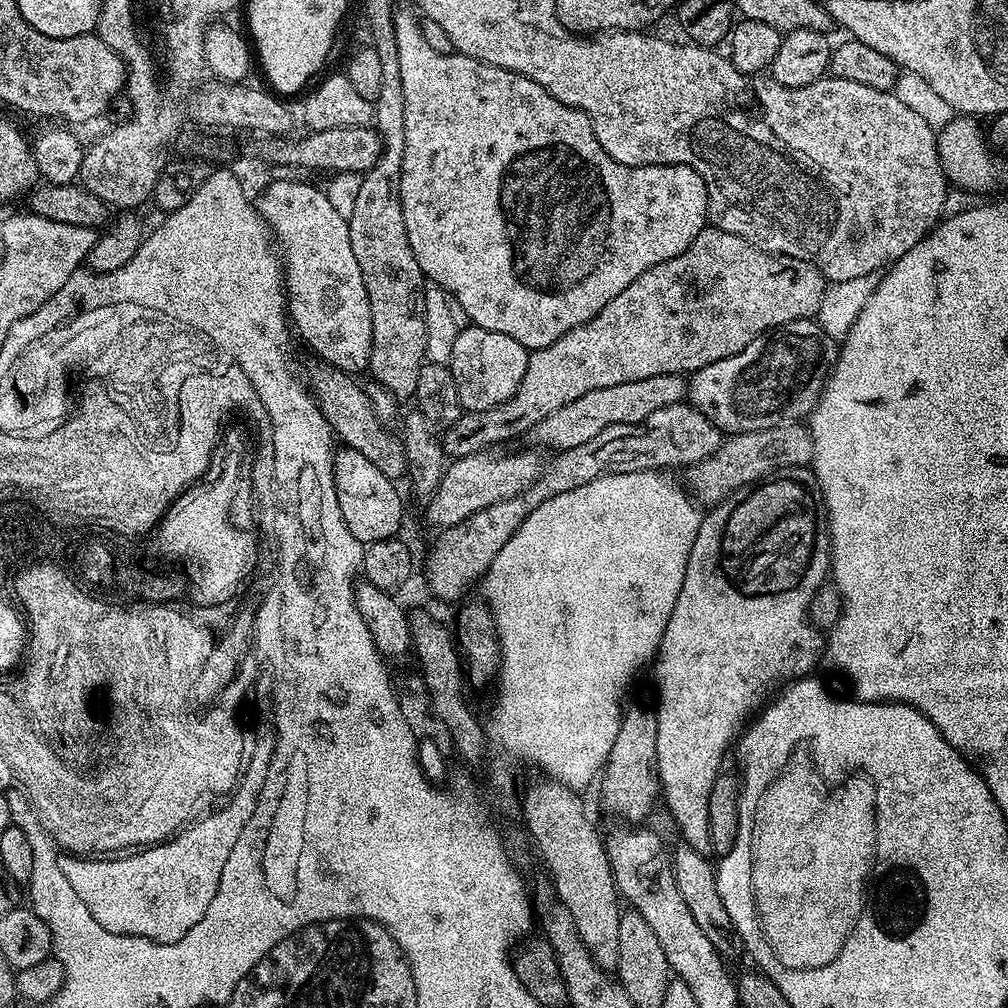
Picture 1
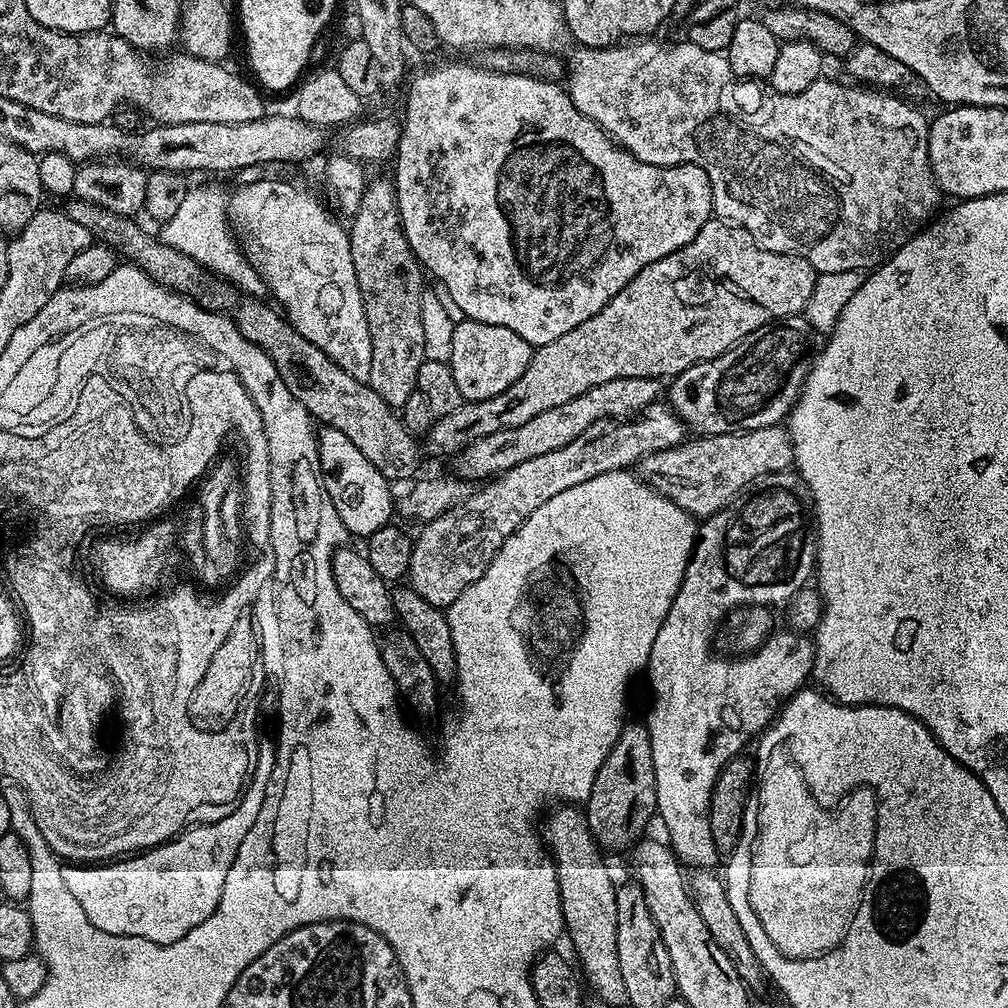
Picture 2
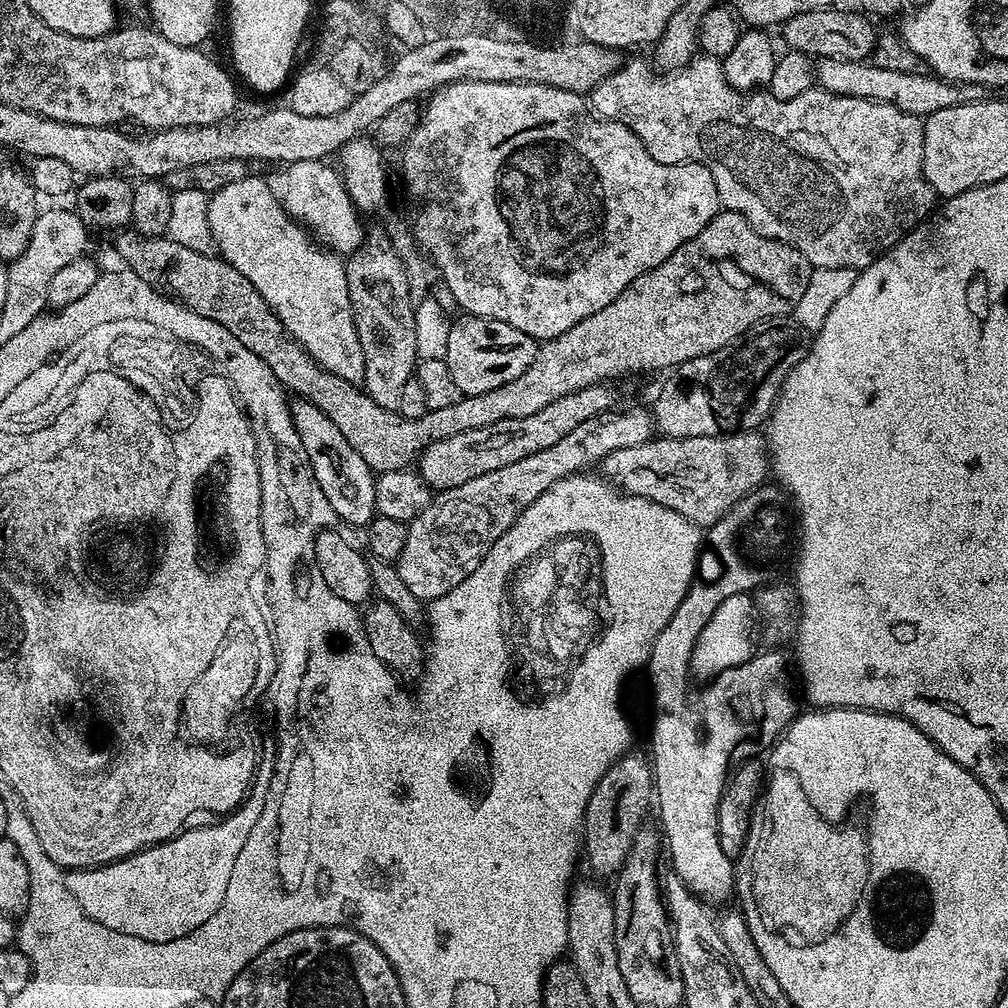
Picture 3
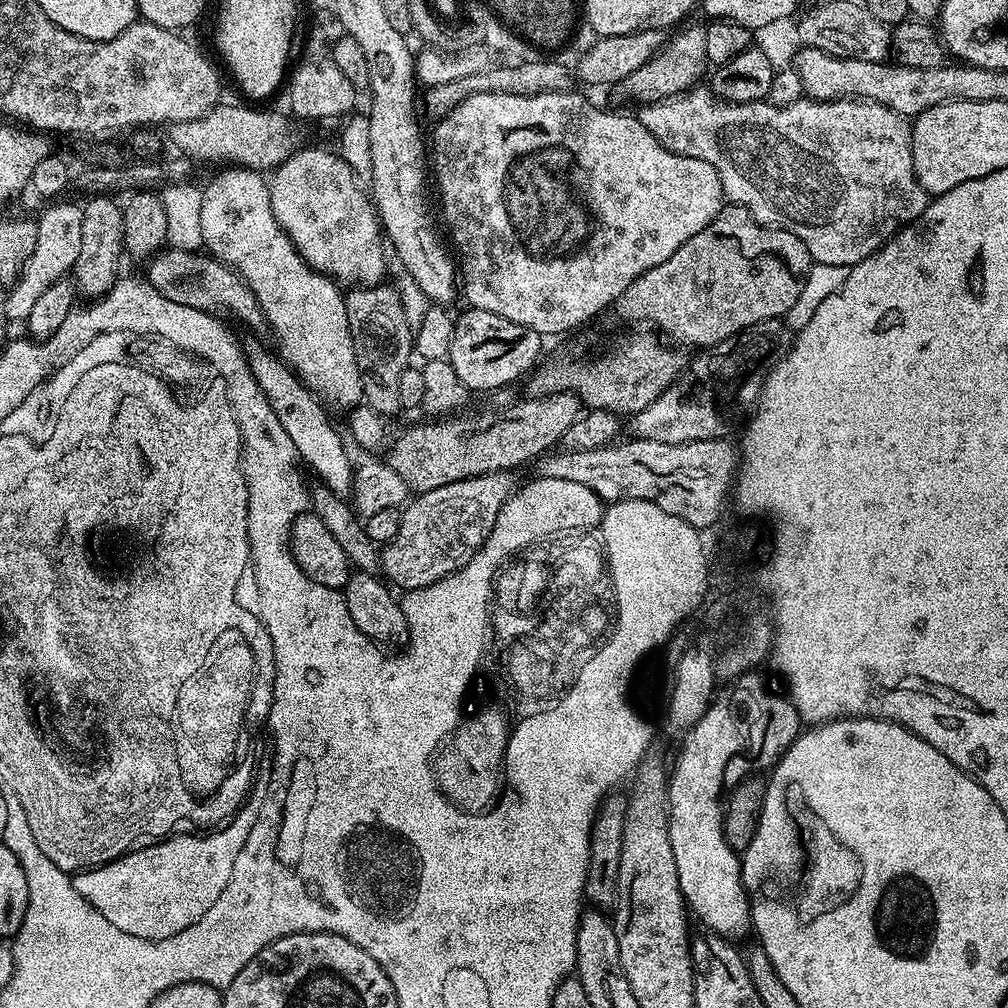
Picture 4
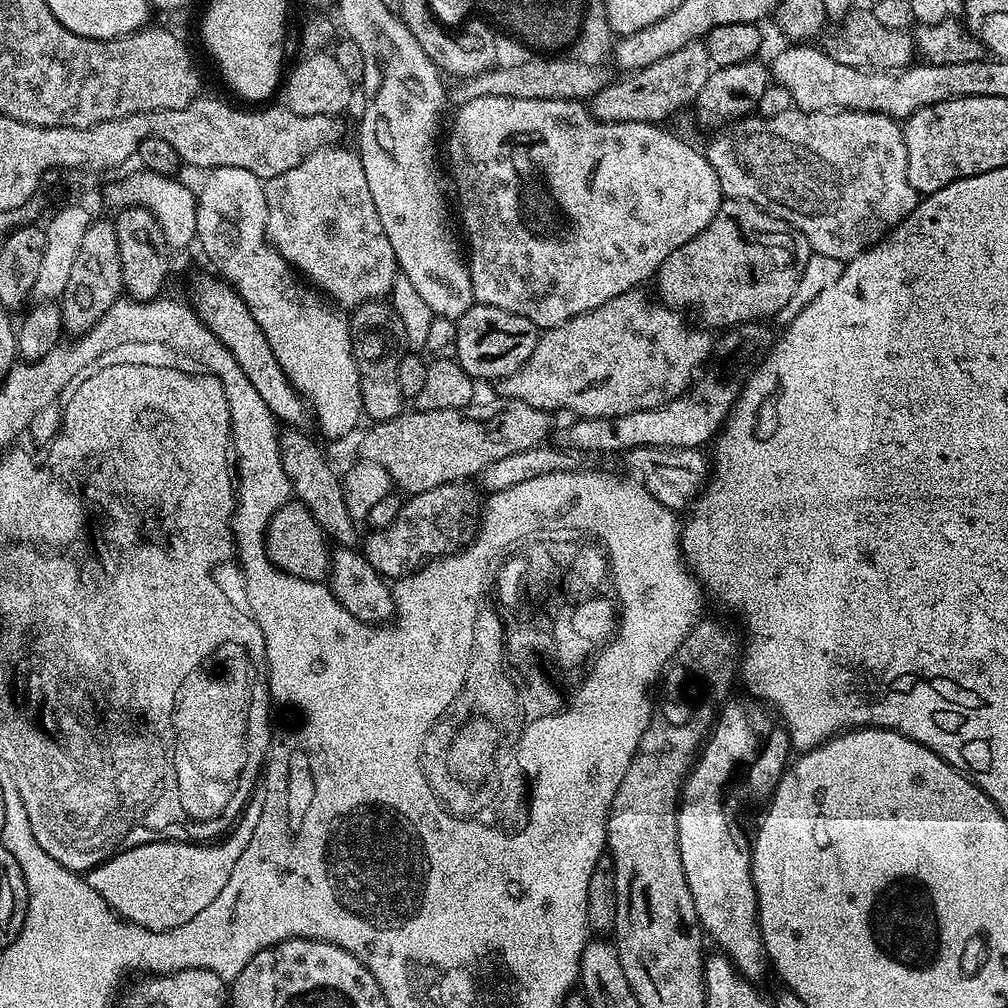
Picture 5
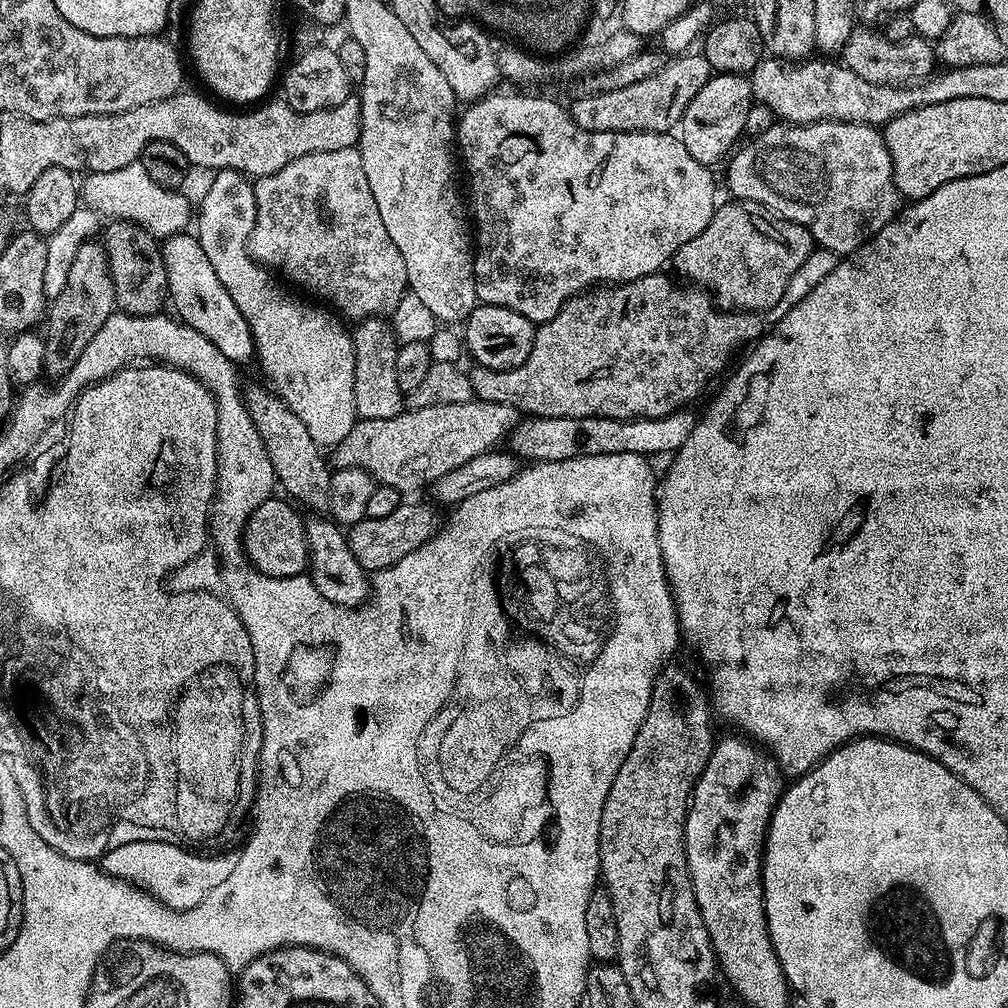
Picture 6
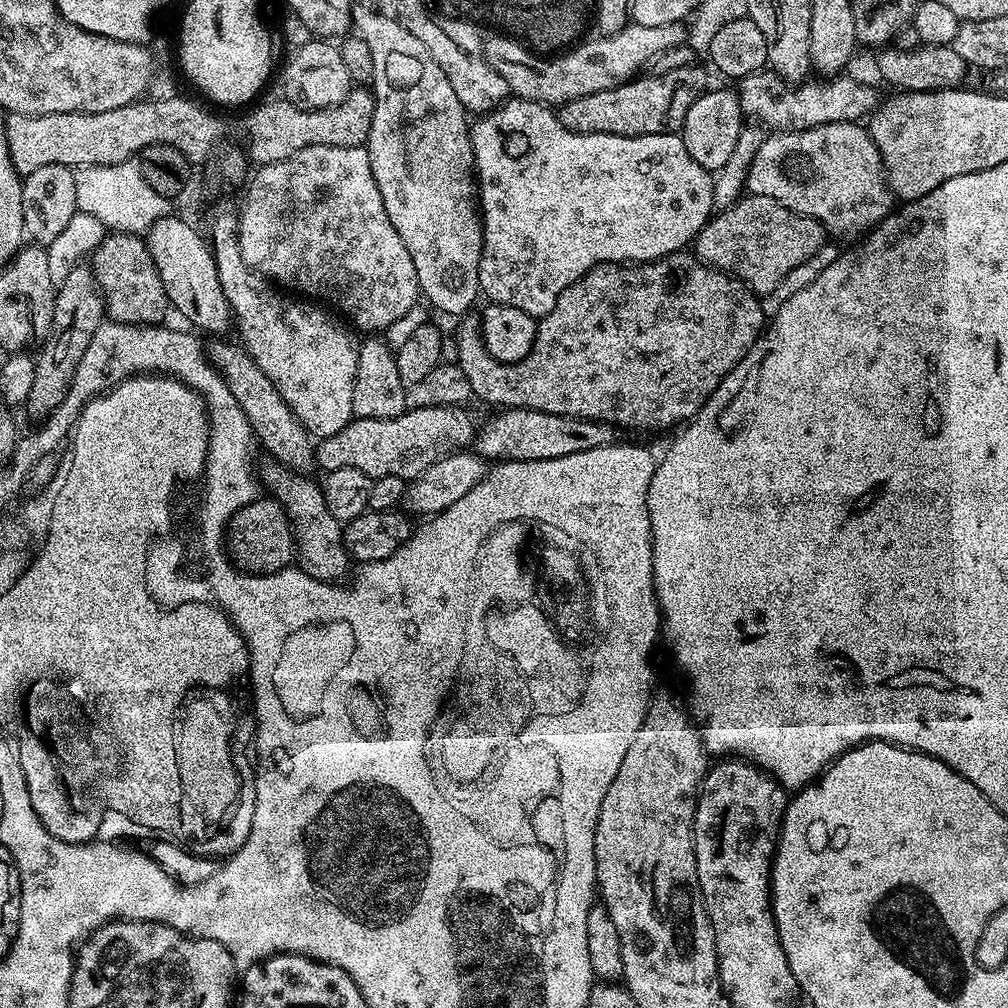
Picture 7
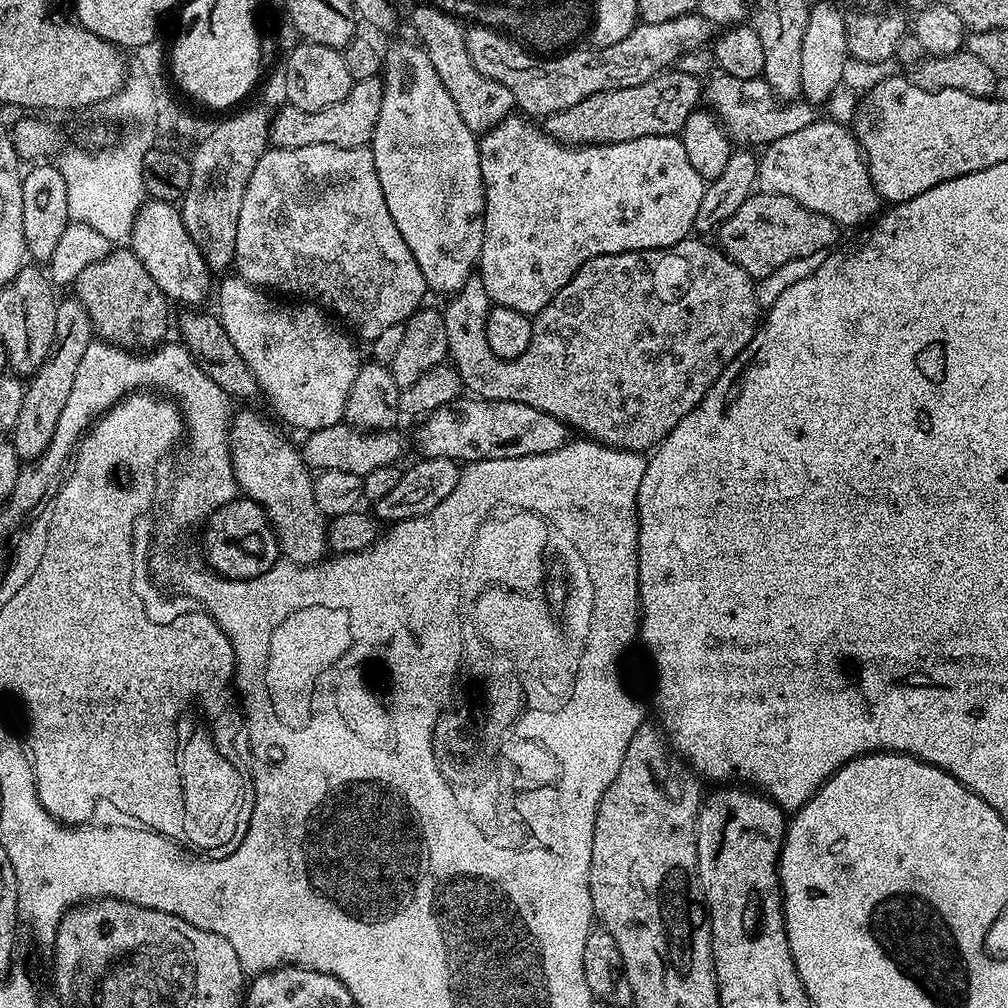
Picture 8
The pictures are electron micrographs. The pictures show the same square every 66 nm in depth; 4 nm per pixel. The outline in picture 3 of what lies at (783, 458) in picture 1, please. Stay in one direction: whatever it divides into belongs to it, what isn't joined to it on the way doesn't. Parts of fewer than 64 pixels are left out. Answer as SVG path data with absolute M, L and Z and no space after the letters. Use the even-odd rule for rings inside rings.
M756 430L681 440L653 438L638 446L628 446L626 450L616 450L604 459L602 471L605 472L603 475L607 483L621 493L641 496L658 506L666 506L674 510L674 514L682 514L682 518L686 518L697 528L707 530L717 524L743 496L765 483L764 475L769 475L770 472L770 457L765 437Z

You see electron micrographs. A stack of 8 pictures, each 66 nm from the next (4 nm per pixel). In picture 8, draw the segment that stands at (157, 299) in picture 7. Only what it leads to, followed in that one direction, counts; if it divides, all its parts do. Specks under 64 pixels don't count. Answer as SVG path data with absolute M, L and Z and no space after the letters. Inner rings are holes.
M117 247L102 262L86 266L78 274L74 291L75 299L90 314L95 335L109 344L119 344L129 350L151 350L167 337L164 335L168 332L170 301L158 290L158 282L150 278L131 247Z

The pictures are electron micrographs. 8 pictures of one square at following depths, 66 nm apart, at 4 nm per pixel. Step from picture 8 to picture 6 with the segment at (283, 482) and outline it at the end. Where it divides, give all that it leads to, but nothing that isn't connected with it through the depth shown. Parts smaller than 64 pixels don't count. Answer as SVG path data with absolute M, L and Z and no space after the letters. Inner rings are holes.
M324 514L308 516L304 529L308 535L308 559L310 561L310 579L317 590L335 604L347 608L363 605L369 599L369 573L354 558L354 550L350 550L345 529L336 520Z

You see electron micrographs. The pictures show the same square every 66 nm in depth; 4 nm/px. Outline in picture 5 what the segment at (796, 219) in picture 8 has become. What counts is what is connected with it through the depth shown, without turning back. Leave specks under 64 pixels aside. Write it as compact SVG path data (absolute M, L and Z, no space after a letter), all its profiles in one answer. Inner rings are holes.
M728 198L721 203L714 218L710 218L702 234L690 238L686 246L678 246L678 250L674 250L674 254L670 254L670 258L662 262L654 277L655 295L659 303L667 304L669 308L689 308L690 311L697 312L701 320L699 323L705 329L731 330L737 324L751 324L775 317L776 312L786 306L790 294L794 294L798 278L802 278L802 270L806 270L809 255L808 239L797 228L774 218L748 200Z

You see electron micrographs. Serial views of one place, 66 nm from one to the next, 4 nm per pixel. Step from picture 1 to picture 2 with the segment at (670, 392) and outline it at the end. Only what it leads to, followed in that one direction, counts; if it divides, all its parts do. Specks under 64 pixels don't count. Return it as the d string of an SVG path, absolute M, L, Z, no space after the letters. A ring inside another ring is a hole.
M614 378L614 382L602 382L602 386L594 386L586 394L578 394L578 398L570 398L570 402L562 402L562 406L550 406L550 410L530 418L530 422L522 422L522 426L510 426L510 430L498 430L498 434L486 434L486 438L470 442L454 456L455 475L465 482L482 482L509 472L518 462L526 462L526 458L538 458L538 454L550 454L550 450L574 442L594 422L631 418L643 412L646 406L657 403L660 386L660 380L650 378Z

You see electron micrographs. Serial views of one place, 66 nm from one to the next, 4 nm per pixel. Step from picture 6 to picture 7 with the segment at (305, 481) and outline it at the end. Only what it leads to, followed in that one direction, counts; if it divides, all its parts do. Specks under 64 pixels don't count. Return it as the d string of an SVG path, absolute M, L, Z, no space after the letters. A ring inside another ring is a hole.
M216 338L211 345L207 345L208 360L220 371L220 377L226 382L226 386L230 386L230 394L234 394L234 398L238 401L238 406L242 406L242 414L246 414L246 418L250 422L255 439L273 455L275 461L283 464L285 468L291 468L292 471L301 474L308 474L316 468L316 450L314 447L314 437L311 432L305 428L304 423L290 410L290 406L282 398L282 394L278 394L278 390L274 386L274 382L270 382L270 378L266 378L266 374L262 374L262 366L258 366L258 362L254 362L254 358L239 343L231 344L230 341L224 340L228 338Z

